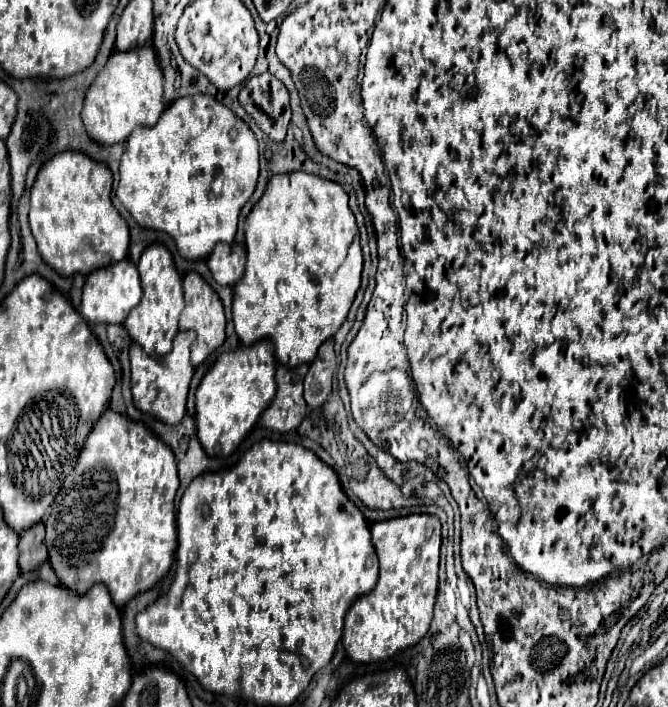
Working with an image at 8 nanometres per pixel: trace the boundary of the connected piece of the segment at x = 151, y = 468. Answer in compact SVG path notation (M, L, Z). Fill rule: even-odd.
M106 409L90 431L84 449L74 467L72 479L66 479L54 499L46 519L46 547L50 565L62 587L74 593L88 593L92 585L104 583L114 597L114 605L124 607L132 597L152 589L170 571L176 553L176 507L178 473L174 453L142 423Z

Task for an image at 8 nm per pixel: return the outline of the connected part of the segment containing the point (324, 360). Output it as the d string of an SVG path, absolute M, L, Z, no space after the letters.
M328 339L322 343L318 357L310 363L308 375L304 379L304 399L312 409L322 407L328 401L328 395L332 391L334 369L336 369L334 341Z

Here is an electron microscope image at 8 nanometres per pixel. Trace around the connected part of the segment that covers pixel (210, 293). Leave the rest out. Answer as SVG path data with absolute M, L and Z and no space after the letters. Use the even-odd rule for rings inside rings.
M190 271L184 277L184 301L186 307L180 315L180 331L194 331L196 333L196 341L192 345L192 365L198 367L210 353L214 353L222 343L224 343L224 307L220 303L220 297L214 293L214 289L194 271Z

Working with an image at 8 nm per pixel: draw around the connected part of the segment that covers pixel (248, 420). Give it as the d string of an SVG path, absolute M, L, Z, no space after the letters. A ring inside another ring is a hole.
M270 341L222 353L196 389L196 433L210 457L228 457L244 441L276 393L276 357Z

